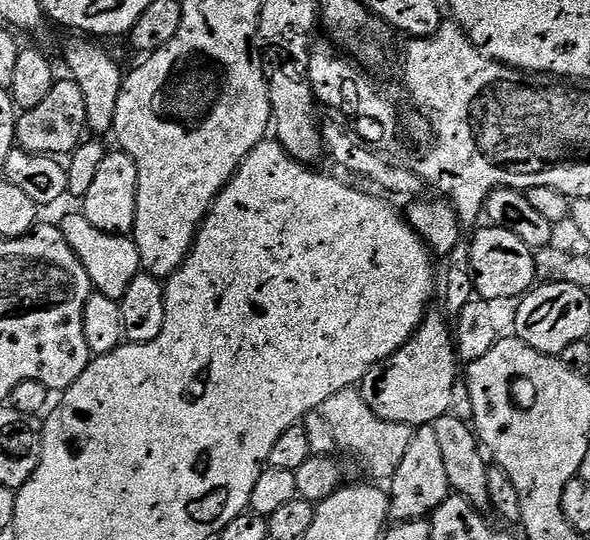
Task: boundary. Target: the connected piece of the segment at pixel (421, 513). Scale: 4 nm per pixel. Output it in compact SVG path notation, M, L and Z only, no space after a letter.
M431 425L416 428L411 449L407 449L399 469L395 469L391 486L393 488L389 487L387 491L389 513L398 523L432 516L433 512L439 509L439 505L443 505L443 501L449 498L451 488L443 461L443 451L439 449L438 438L435 437L435 429Z

